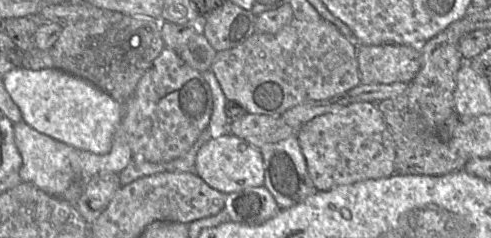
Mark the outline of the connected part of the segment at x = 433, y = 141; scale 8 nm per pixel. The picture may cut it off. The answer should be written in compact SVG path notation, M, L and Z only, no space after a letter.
M466 20L450 24L443 32L420 47L422 64L417 75L400 95L378 102L395 142L393 175L439 176L463 170L470 158L452 149L448 142L459 116L455 111L454 93L457 73L465 61L459 51L460 38L466 33Z

